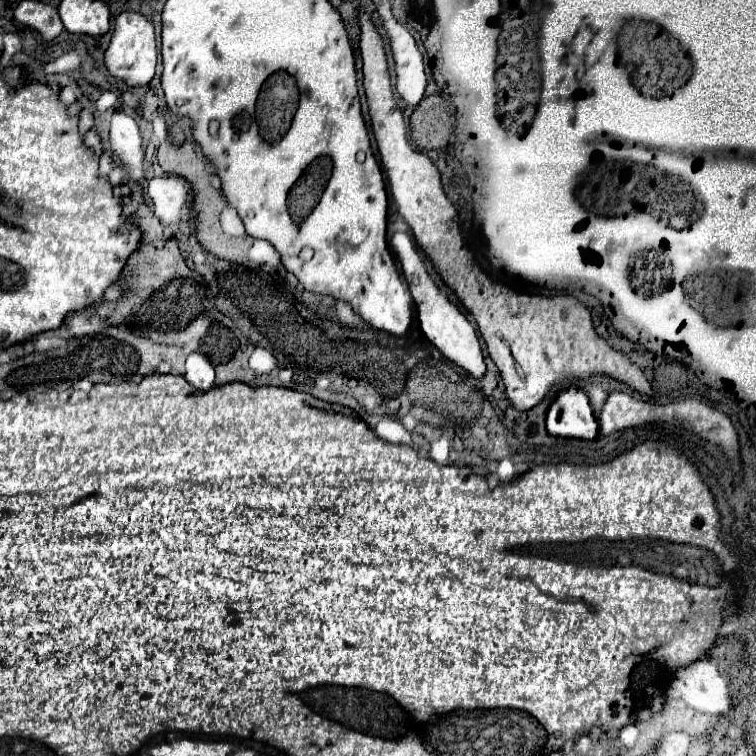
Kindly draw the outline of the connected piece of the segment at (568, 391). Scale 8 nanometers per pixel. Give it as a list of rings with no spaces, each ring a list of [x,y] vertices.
[[[577,386],[563,388],[547,410],[547,432],[563,438],[593,440],[597,436],[597,420],[585,390]]]

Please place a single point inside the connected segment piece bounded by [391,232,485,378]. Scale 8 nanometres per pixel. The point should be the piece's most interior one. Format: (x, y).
(443, 323)

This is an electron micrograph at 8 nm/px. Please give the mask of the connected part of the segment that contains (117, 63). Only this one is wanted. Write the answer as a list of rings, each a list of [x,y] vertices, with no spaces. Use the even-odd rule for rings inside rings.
[[[121,12],[115,16],[115,30],[111,36],[111,44],[105,52],[105,66],[111,76],[127,82],[129,86],[149,84],[155,74],[157,64],[157,42],[153,24],[139,12]]]

